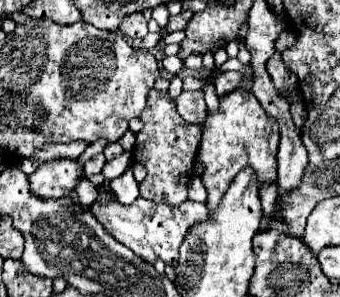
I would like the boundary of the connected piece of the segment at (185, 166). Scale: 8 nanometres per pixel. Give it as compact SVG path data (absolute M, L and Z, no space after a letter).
M155 88L151 90L151 94L147 94L147 106L139 118L143 122L143 128L135 136L133 160L147 168L147 176L139 184L141 198L177 206L187 200L187 188L193 178L193 166L201 142L201 126L185 122L177 114L169 94Z

